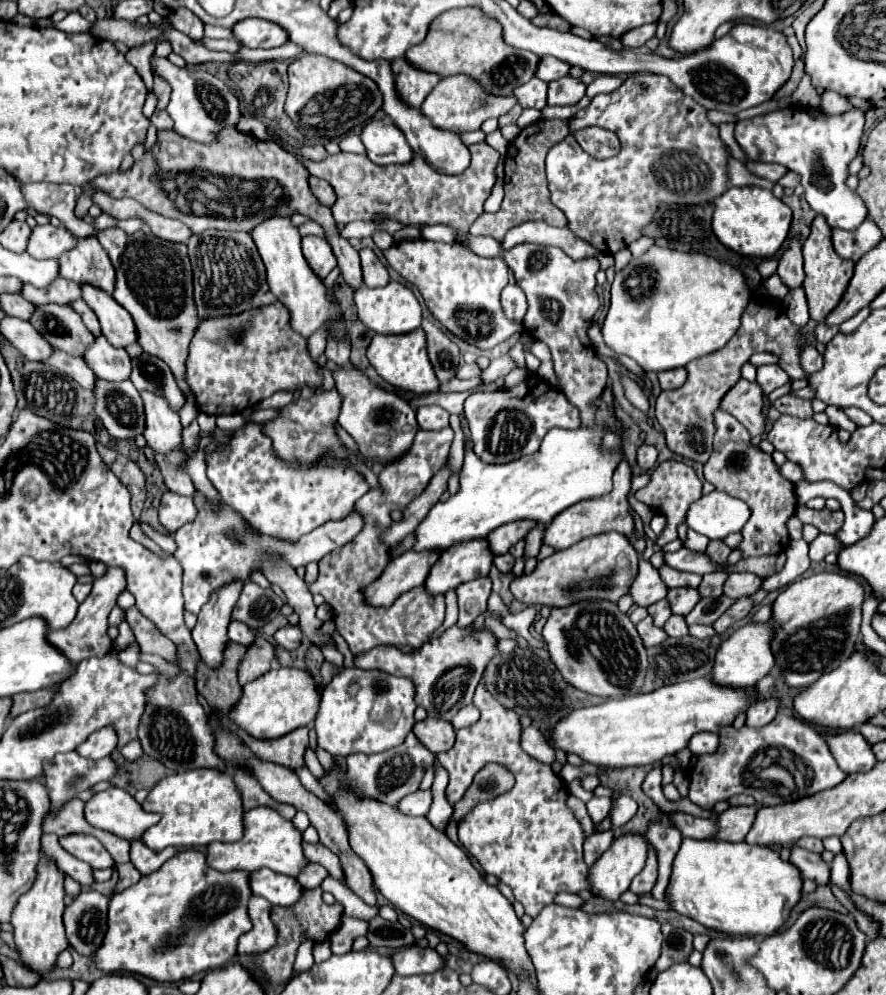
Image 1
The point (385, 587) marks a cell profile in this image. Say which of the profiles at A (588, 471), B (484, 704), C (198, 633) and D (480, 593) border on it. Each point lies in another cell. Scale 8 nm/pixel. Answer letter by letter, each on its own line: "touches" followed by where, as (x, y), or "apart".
A: touches (424, 551)
B: apart
C: apart
D: apart

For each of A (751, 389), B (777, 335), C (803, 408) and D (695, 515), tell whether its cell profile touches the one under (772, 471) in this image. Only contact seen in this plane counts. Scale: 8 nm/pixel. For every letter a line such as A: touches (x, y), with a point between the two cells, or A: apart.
A: touches (737, 420)
B: touches (713, 435)
C: apart
D: touches (740, 499)

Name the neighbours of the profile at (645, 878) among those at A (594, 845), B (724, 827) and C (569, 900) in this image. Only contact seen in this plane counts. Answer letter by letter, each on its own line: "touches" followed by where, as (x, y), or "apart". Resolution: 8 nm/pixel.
A: apart
B: apart
C: apart

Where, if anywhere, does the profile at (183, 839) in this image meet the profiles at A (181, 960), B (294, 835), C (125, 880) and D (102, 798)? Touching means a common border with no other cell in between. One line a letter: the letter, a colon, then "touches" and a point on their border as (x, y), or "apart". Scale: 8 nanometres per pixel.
A: touches (191, 848)
B: touches (233, 841)
C: apart
D: touches (151, 825)

